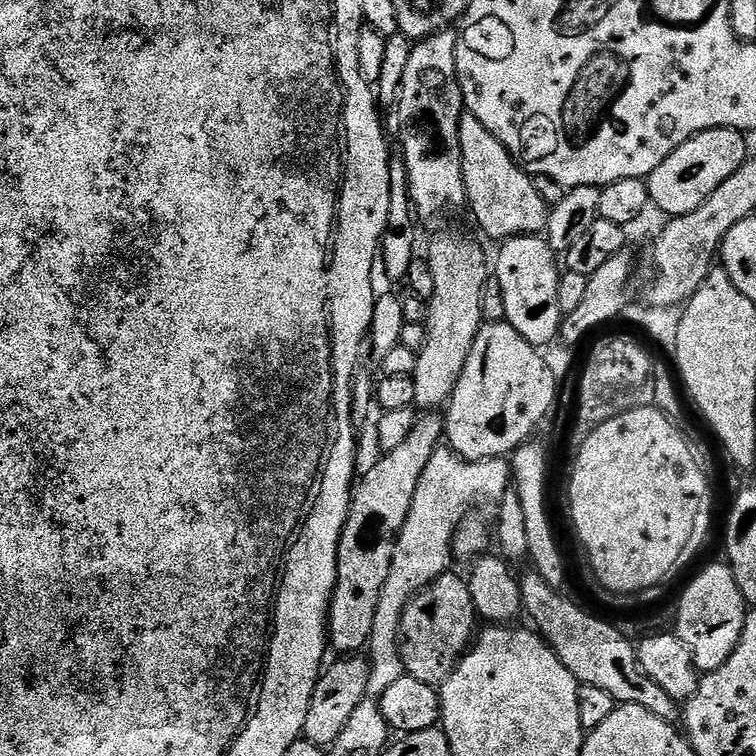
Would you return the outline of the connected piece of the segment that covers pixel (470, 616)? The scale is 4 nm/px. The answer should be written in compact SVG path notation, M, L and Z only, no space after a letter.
M449 570L432 584L417 592L402 614L400 657L404 671L418 682L433 686L444 684L477 635L478 617L474 598L470 598L468 581Z

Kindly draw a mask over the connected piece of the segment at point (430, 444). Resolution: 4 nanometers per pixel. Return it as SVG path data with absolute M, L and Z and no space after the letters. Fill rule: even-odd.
M436 410L429 411L417 419L410 434L406 434L394 450L381 455L381 460L370 465L368 473L355 481L348 517L340 535L336 585L328 608L328 639L331 647L337 648L340 654L356 654L367 649L374 630L378 598L382 598L382 586L386 586L396 543L406 522L406 514L410 514L410 502L414 502L426 462L430 462L434 450L441 447L444 439L443 415Z

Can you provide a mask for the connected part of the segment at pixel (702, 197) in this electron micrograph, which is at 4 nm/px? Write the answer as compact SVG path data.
M711 128L682 142L682 146L646 178L649 201L655 207L657 204L668 218L698 210L698 206L702 206L702 202L706 202L706 198L710 198L710 194L749 159L748 144L744 140L747 140L745 133L737 128Z

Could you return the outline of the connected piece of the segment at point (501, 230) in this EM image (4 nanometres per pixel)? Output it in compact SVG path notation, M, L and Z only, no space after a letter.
M471 114L460 117L460 145L464 188L468 192L466 204L472 207L474 215L480 216L481 230L495 242L510 240L513 236L543 233L548 226L550 204L536 189L537 181L517 164L506 146L502 146L502 142Z

